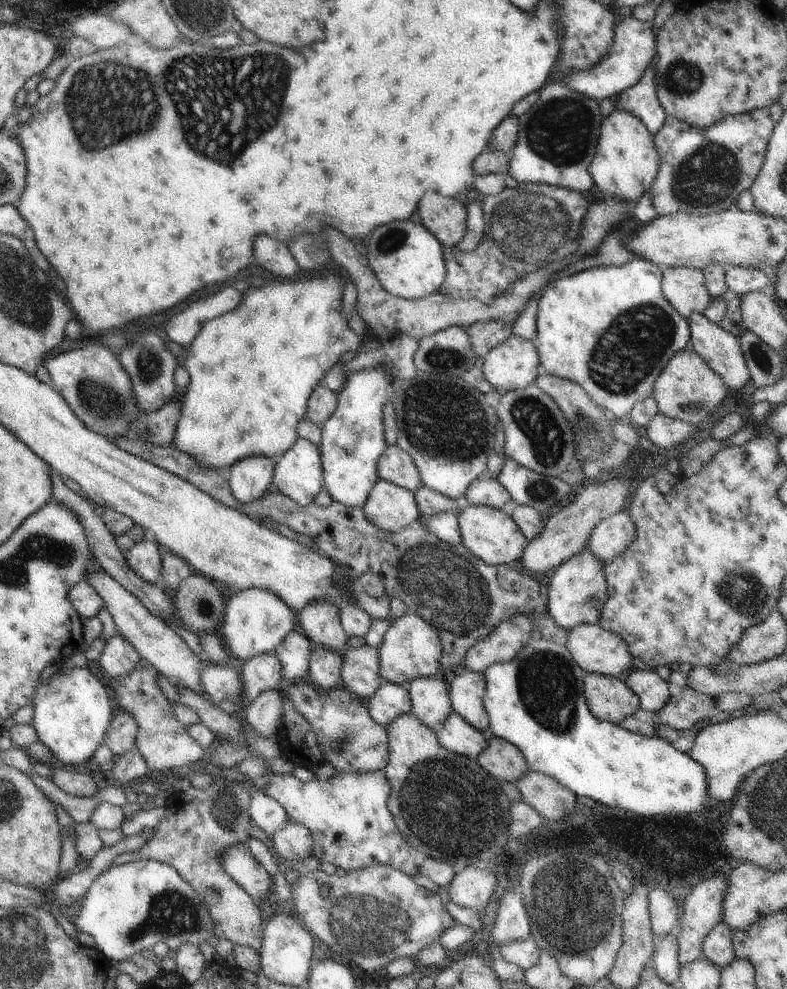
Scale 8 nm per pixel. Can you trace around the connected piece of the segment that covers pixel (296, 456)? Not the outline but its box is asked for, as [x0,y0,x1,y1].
[273,438,324,506]

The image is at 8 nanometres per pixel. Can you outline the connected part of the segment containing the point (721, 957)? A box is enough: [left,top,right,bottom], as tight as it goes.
[703,921,735,970]

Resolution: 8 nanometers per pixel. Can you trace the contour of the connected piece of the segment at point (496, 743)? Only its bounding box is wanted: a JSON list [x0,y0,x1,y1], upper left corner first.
[476,737,528,783]

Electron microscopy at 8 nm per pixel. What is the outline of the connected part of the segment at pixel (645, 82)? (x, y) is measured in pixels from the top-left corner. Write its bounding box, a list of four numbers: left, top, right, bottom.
[615,56,666,138]

